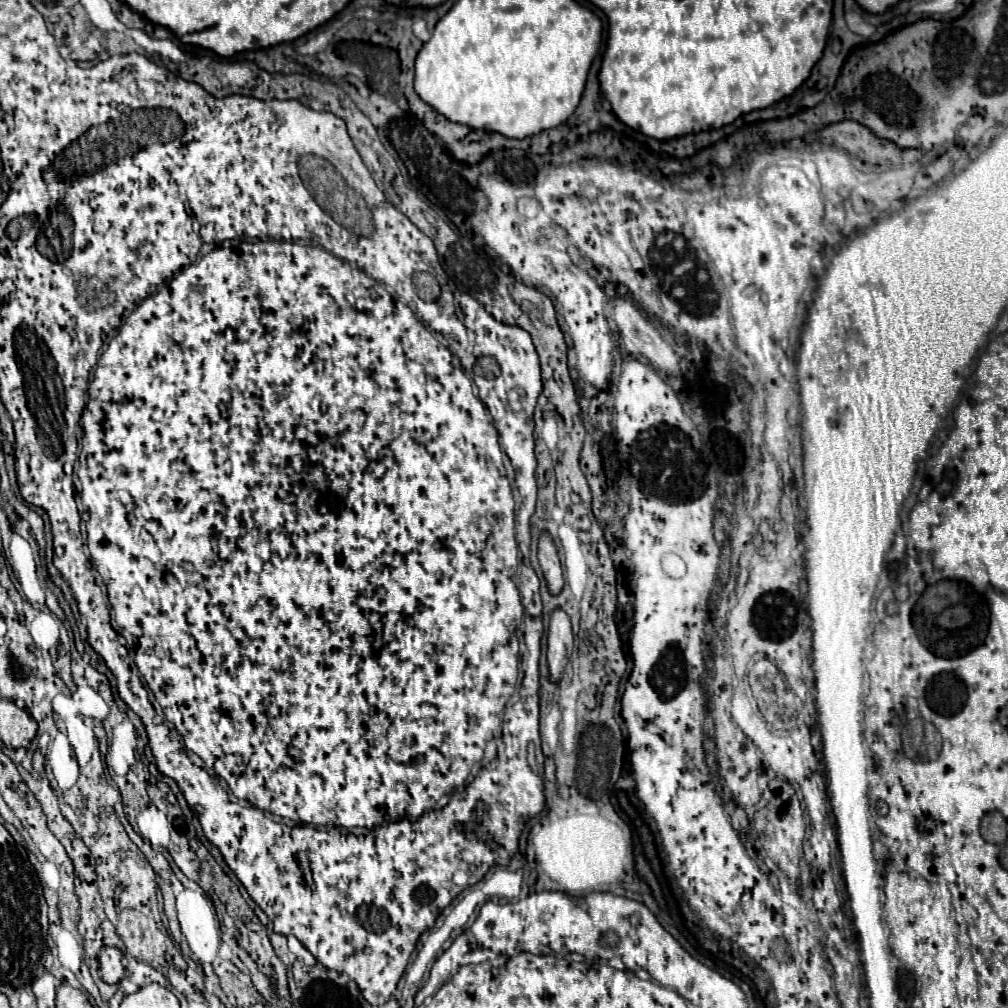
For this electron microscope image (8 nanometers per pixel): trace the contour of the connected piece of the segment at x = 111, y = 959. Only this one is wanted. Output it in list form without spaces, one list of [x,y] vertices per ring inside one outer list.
[[[103,946],[99,952],[99,970],[101,970],[101,978],[107,984],[117,984],[123,978],[123,964],[121,964],[123,952],[119,948],[113,946]]]

